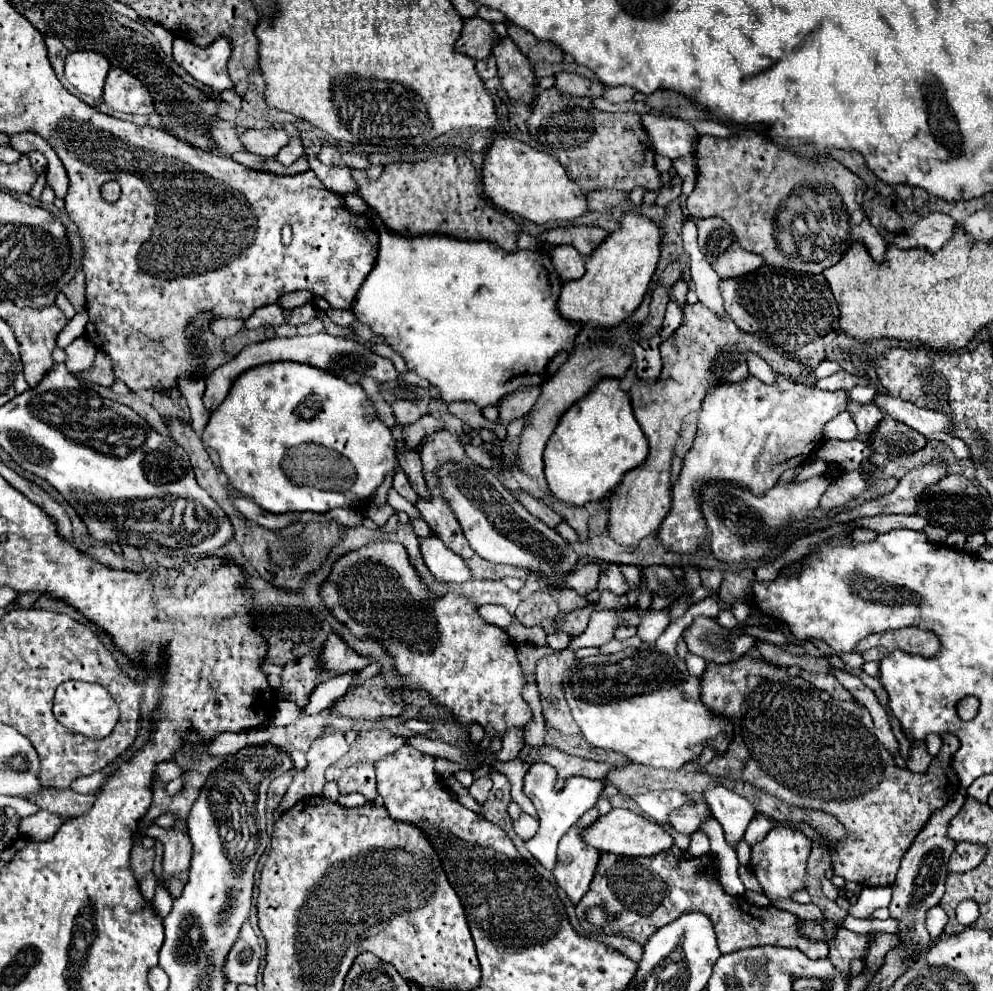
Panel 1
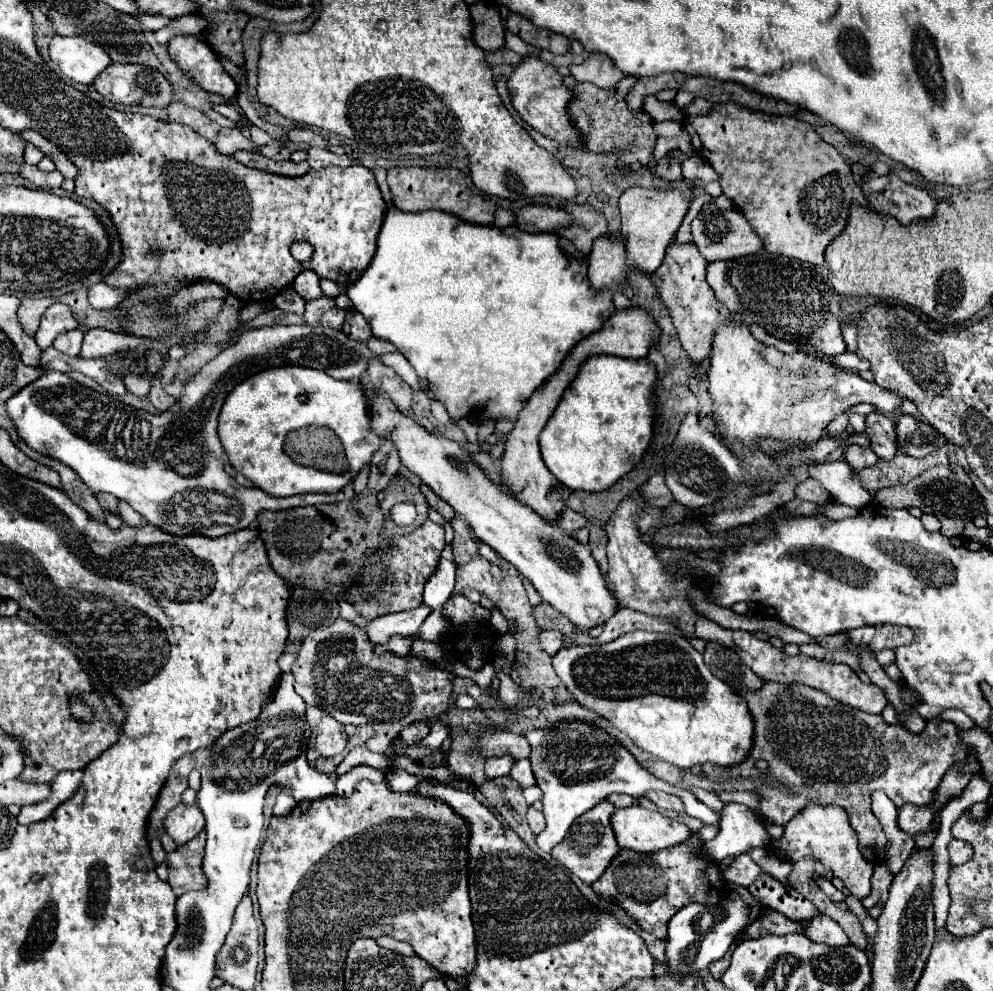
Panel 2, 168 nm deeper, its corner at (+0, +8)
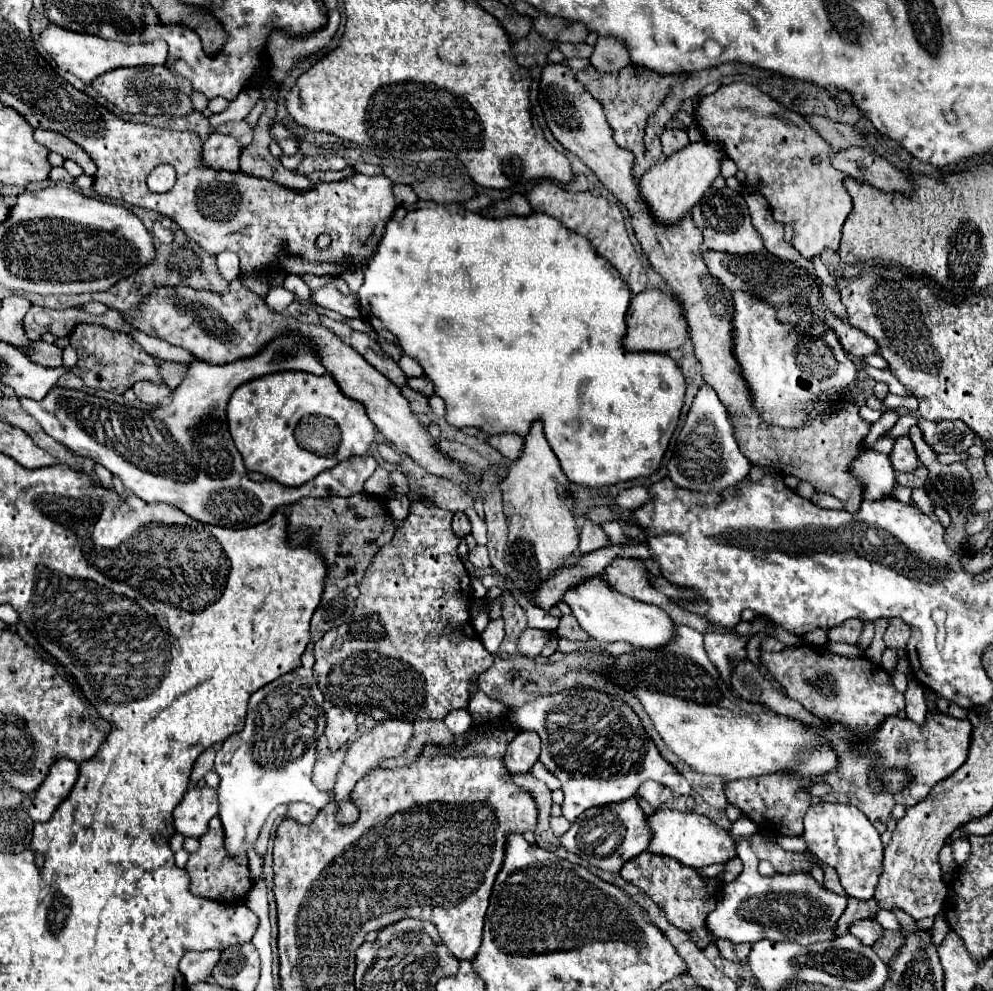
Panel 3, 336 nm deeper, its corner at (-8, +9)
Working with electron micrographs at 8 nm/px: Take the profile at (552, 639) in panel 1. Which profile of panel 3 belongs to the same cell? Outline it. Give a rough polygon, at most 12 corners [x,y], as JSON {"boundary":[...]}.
{"boundary":[[525,629],[517,655],[533,659],[547,643],[547,631]]}

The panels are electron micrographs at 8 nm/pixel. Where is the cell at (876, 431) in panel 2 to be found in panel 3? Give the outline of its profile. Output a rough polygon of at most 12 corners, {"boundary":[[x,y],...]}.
{"boundary":[[907,435],[897,437],[889,457],[895,471],[919,467],[915,447]]}

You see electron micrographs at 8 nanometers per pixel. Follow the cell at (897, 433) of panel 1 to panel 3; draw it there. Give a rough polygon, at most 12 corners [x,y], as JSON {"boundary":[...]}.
{"boundary":[[919,419],[935,453],[963,453],[975,433],[963,421]]}

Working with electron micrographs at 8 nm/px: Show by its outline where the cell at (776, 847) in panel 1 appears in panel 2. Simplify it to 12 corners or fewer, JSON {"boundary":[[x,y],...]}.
{"boundary":[[809,804],[771,842],[791,862],[815,856],[865,898],[873,864],[847,812]]}

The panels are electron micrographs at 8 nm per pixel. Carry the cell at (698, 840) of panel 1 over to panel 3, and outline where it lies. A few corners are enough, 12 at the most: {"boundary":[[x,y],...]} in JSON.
{"boundary":[[743,815],[732,823],[729,833],[733,839],[752,835],[756,823]]}

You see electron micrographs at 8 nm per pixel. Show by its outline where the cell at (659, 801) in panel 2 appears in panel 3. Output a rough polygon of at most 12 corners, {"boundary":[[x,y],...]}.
{"boundary":[[647,781],[637,795],[657,809],[673,795],[671,789]]}

